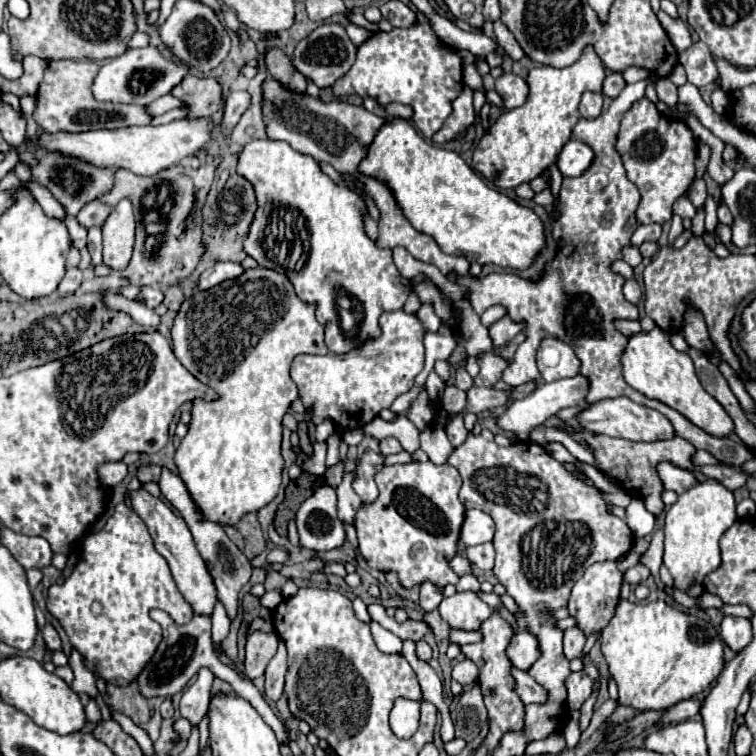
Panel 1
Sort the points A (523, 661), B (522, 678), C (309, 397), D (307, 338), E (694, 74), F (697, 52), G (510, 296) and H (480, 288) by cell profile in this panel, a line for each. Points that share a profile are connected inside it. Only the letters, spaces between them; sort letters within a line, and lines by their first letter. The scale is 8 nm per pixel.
A
B
C
D
E F
G H

